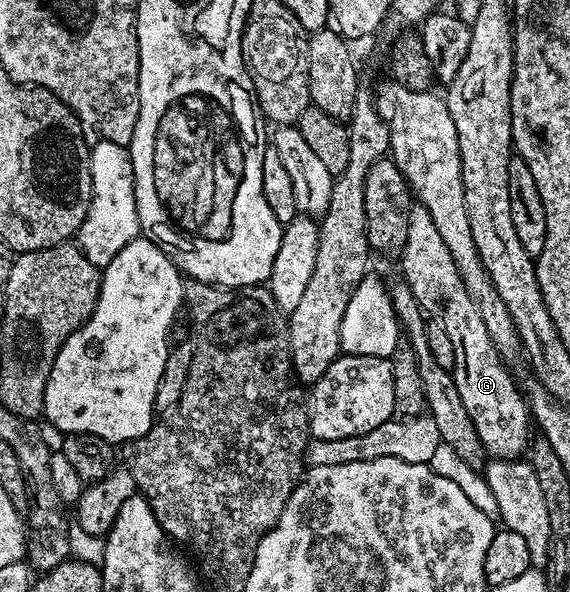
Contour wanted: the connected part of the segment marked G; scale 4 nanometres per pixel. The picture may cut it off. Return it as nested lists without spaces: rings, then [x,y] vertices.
[[[420,204],[412,205],[409,218],[409,236],[401,251],[402,258],[402,281],[406,282],[410,291],[413,292],[414,299],[417,300],[424,313],[432,321],[439,322],[451,339],[455,353],[455,362],[452,368],[454,383],[457,384],[469,418],[473,420],[484,451],[490,457],[503,459],[522,457],[528,451],[531,441],[531,433],[529,434],[529,428],[531,429],[530,410],[527,407],[526,399],[522,396],[522,389],[517,382],[514,382],[511,376],[512,371],[505,365],[500,353],[497,352],[497,348],[489,336],[489,331],[485,327],[485,321],[481,318],[479,306],[466,288],[445,242],[441,239],[441,235],[433,223],[431,214],[426,207]]]

